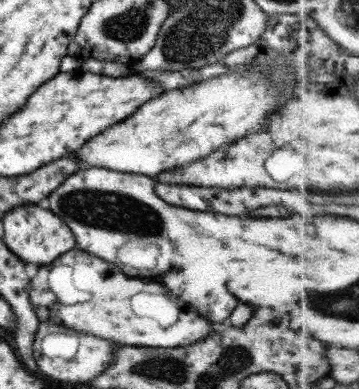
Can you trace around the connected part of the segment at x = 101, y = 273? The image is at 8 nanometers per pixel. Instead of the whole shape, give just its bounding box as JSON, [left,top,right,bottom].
[28,248,211,348]

